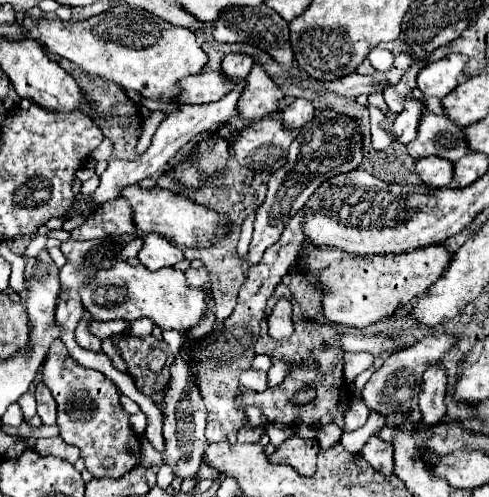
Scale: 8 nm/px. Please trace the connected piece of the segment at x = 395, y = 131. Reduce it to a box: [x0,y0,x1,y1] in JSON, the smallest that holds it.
[388,94,422,144]

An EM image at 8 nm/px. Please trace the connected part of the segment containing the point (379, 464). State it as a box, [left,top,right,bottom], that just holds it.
[362,436,394,474]

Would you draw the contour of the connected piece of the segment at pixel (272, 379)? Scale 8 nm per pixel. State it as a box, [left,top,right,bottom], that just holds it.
[268,360,290,388]

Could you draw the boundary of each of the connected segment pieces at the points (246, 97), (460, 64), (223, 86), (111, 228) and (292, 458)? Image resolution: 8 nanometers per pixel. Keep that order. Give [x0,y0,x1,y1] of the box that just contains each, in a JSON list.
[[236,64,282,124],[418,54,466,98],[176,72,244,104],[71,198,140,241],[268,436,320,476]]

